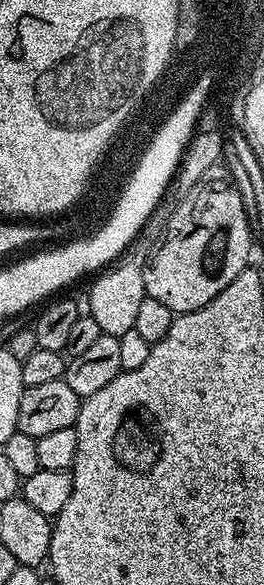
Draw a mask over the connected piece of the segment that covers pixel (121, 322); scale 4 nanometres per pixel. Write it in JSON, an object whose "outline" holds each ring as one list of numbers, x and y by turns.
{"outline":[[135,238,117,260,101,269,91,279,95,280,90,284,88,314,92,318,96,318,96,326,100,326,103,336,120,337,125,332,134,331,136,314,140,311,140,302,144,302,144,298,147,296,144,274,152,255,152,244,142,239]]}

